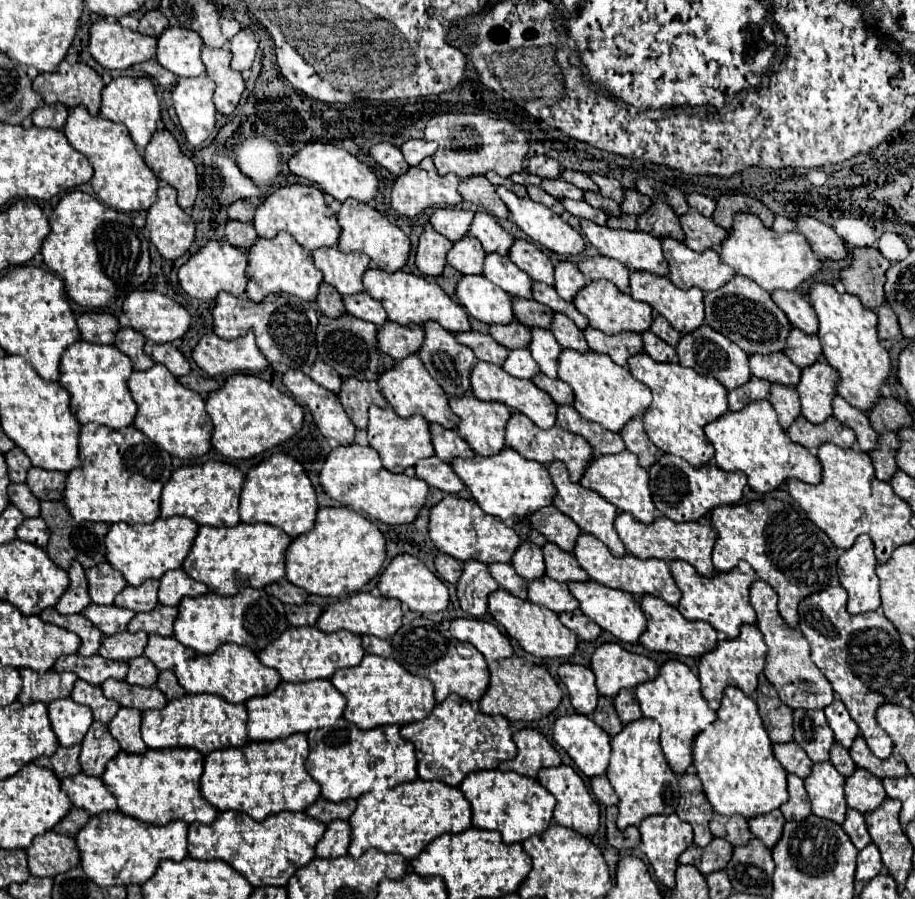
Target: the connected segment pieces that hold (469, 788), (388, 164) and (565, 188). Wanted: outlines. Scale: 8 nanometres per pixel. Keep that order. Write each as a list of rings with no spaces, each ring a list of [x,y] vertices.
[[[481,770],[481,772],[469,772],[459,788],[471,802],[473,826],[501,832],[507,844],[523,842],[529,836],[543,832],[553,820],[555,796],[547,788],[543,788],[535,778],[521,776],[515,772]]]
[[[389,142],[373,144],[373,146],[369,148],[369,154],[373,156],[373,160],[375,160],[377,164],[381,164],[383,168],[387,168],[393,176],[399,176],[399,174],[403,174],[403,172],[409,168],[409,164],[405,162],[401,150],[399,150],[397,146],[389,144]]]
[[[543,178],[541,188],[555,198],[573,198],[573,200],[583,198],[583,192],[577,186],[565,182],[563,178]]]

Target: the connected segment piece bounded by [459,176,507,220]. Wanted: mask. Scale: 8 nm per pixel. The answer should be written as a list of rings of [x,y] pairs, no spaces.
[[[485,176],[463,178],[461,184],[459,184],[459,192],[461,192],[463,200],[483,206],[495,218],[499,218],[499,220],[507,218],[507,206],[505,206],[505,202],[495,194],[493,184]]]

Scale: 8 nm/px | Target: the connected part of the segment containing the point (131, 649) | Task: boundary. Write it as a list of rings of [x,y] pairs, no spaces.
[[[121,632],[113,636],[105,636],[99,648],[99,656],[107,660],[131,660],[143,654],[147,646],[147,634],[145,632]]]

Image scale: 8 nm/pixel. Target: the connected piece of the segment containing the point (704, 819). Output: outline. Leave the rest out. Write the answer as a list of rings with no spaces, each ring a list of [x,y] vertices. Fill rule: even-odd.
[[[681,774],[679,776],[679,806],[677,814],[681,820],[689,822],[695,832],[695,844],[705,848],[711,840],[713,834],[709,832],[709,820],[713,816],[713,808],[709,806],[709,800],[705,798],[705,792],[701,790],[701,782],[695,774]]]

